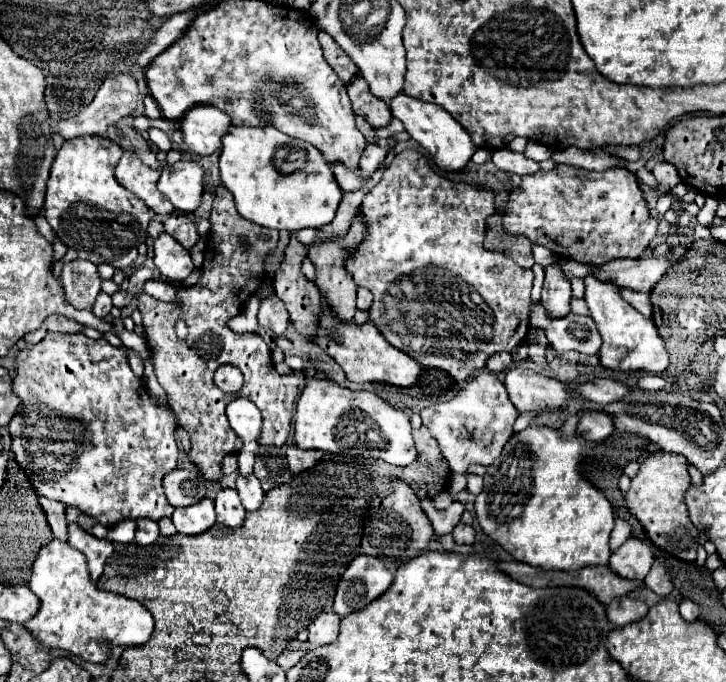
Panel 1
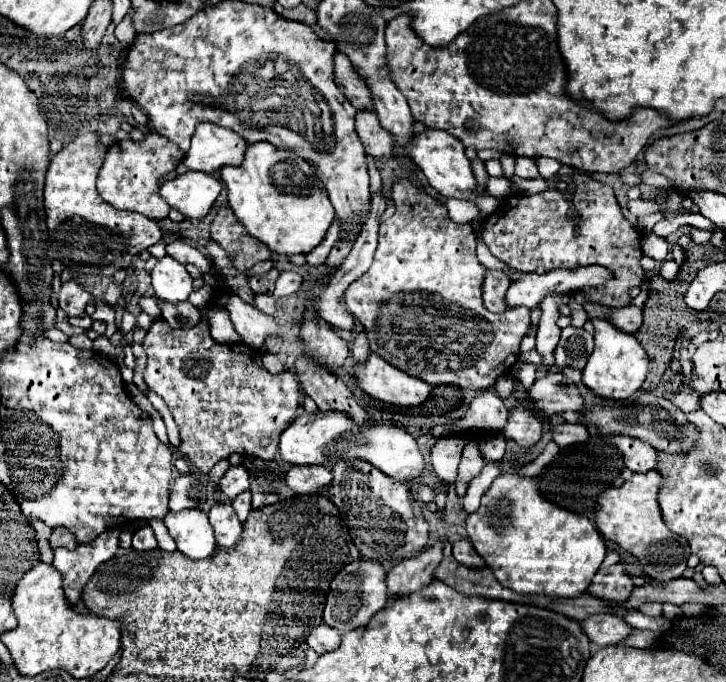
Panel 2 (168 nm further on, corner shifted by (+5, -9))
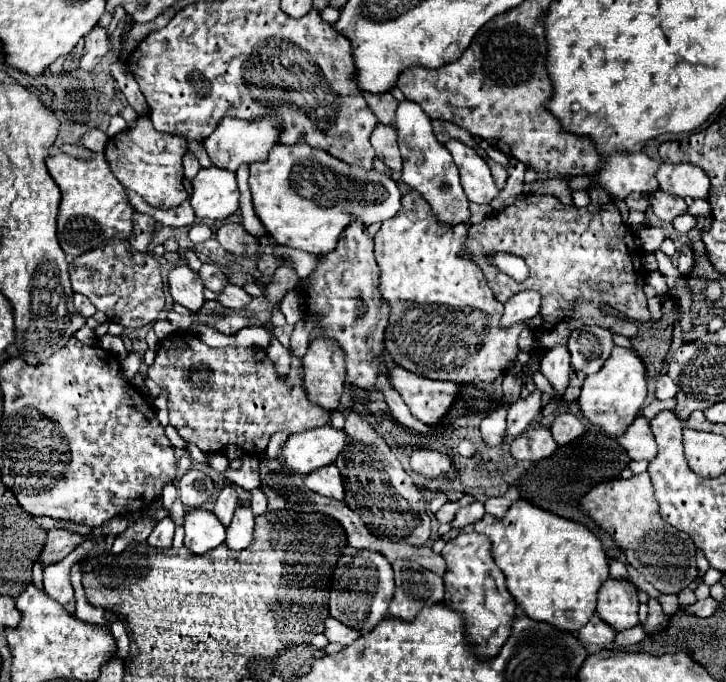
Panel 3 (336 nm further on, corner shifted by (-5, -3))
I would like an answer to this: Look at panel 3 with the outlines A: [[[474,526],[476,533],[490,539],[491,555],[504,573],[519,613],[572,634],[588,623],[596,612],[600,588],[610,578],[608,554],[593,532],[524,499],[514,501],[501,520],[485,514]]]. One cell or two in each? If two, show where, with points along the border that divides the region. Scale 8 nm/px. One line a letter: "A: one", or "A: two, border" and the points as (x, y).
A: one

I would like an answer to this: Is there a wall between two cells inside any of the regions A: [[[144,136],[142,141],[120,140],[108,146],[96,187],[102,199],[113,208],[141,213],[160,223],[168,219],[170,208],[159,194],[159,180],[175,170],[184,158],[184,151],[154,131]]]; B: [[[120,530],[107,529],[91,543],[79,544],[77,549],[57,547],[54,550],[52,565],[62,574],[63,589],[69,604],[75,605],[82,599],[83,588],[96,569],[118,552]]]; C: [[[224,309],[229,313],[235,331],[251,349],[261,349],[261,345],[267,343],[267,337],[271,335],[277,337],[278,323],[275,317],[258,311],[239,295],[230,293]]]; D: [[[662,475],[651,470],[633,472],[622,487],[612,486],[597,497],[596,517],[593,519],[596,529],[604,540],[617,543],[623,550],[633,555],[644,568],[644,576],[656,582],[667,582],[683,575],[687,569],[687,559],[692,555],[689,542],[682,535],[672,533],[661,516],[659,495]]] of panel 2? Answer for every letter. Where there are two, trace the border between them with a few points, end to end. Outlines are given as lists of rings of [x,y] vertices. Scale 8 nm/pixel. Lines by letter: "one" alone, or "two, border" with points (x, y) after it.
A: one
B: one
C: one
D: one

